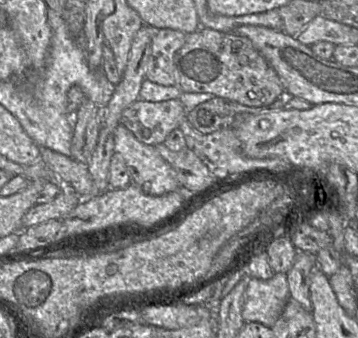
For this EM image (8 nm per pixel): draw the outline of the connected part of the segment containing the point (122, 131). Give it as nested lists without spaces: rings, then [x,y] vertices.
[[[121,124],[114,133],[114,150],[124,158],[131,184],[145,194],[161,196],[181,188],[176,172],[155,146],[141,143]]]

